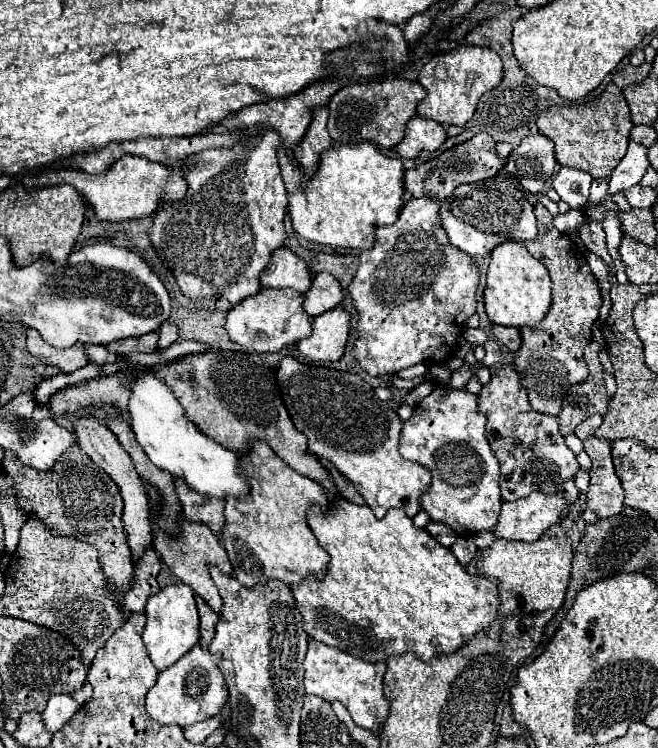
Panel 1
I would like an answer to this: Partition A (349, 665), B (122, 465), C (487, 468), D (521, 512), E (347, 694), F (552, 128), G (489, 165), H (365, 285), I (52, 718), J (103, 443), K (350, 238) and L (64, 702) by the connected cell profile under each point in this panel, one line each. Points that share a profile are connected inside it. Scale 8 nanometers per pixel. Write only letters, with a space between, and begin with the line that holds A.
A E
B J
C
D
F
G
H
I L
K

